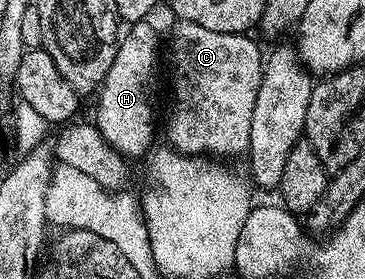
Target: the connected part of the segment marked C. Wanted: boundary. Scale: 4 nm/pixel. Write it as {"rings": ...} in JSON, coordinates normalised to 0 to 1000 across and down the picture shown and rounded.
{"rings":[[[490,72],[482,90],[468,115],[468,344],[479,362],[458,430],[455,513],[507,559],[663,563],[682,523],[685,441],[707,308],[715,305],[723,190],[710,190],[685,125],[663,115],[562,108],[562,93],[540,93],[515,72]]]}

